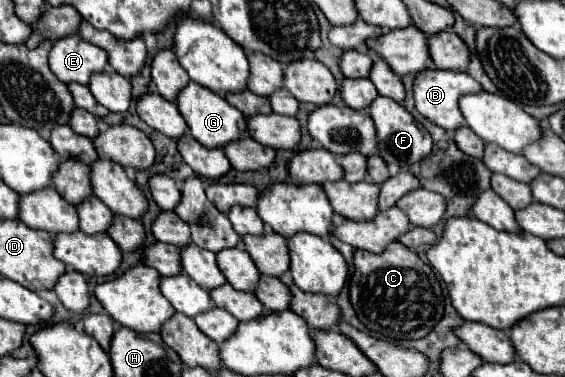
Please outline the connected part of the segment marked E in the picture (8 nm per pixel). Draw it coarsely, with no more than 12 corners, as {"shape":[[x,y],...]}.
{"shape":[[79,34],[53,42],[49,66],[63,84],[87,84],[107,54]]}

